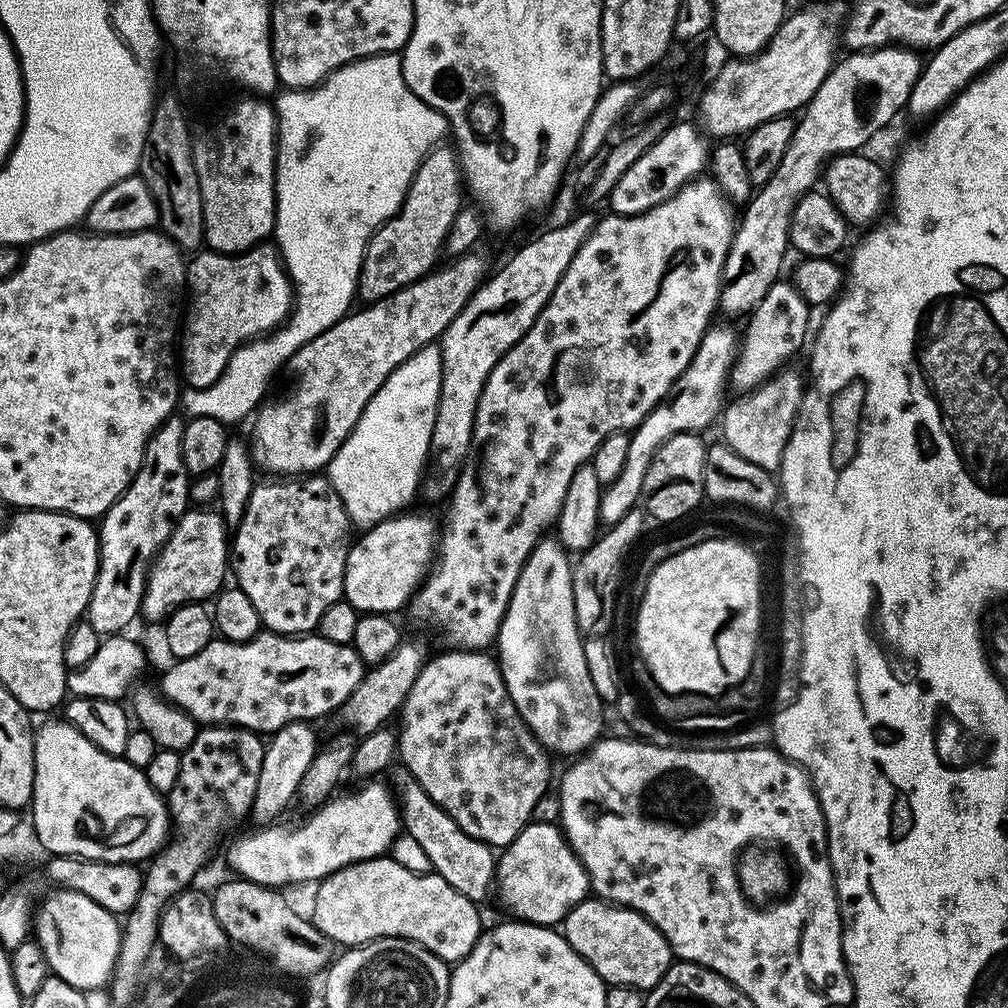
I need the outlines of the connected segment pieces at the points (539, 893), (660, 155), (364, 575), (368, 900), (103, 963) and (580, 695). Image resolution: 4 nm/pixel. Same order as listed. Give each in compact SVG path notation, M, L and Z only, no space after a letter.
M530 822L499 853L496 861L495 891L500 891L500 900L512 911L515 919L525 924L559 925L568 916L575 904L581 904L589 895L588 875L582 862L576 857L576 851L570 847L563 831L556 824L538 824Z
M673 123L653 142L650 150L646 150L646 154L642 154L642 158L638 158L638 162L634 162L634 166L630 166L622 178L618 178L618 186L614 186L607 198L615 215L633 216L650 210L666 202L666 198L674 195L683 184L697 179L705 171L710 160L710 144L707 144L709 141L702 135L701 129L693 124Z
M409 511L407 514L397 514L367 529L364 536L355 541L348 550L346 558L346 578L344 579L343 599L354 606L357 612L383 612L396 614L400 607L407 605L415 596L417 588L424 583L433 563L434 553L438 548L438 524L428 516L419 516Z
M388 854L376 856L372 860L354 862L319 881L315 888L316 897L312 900L310 919L317 930L336 946L369 944L371 940L397 936L426 946L426 950L430 950L440 960L455 962L470 954L474 942L478 942L482 931L480 912L476 909L479 907L473 900L458 894L458 890L454 890L454 886L450 886L446 878L435 875L431 871L415 873L414 870L400 866Z
M69 888L52 890L43 900L44 897L34 912L34 939L40 943L42 954L46 954L51 975L62 978L62 982L70 982L70 986L80 989L85 994L91 993L91 988L103 989L112 979L115 962L119 956L121 921L113 913L98 906L98 902L86 898L86 894L71 892Z
M545 535L532 548L522 566L522 574L514 586L514 594L506 606L500 632L496 636L495 651L500 651L498 663L504 676L504 685L514 702L516 712L528 723L529 730L539 738L549 753L561 752L567 758L583 754L601 739L604 728L604 712L600 695L590 682L590 670L586 666L584 640L575 616L575 594L572 585L573 561L555 535Z

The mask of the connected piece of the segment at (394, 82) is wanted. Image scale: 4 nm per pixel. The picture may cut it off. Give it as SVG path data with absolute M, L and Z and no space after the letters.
M382 52L379 56L363 56L353 64L344 64L338 70L331 72L323 82L317 84L314 88L281 91L275 97L274 107L276 110L276 226L274 229L274 243L284 267L288 269L288 278L294 285L294 307L288 319L279 328L257 339L249 340L238 350L234 350L226 370L222 370L222 374L213 384L205 388L188 388L183 393L182 408L189 412L187 414L189 417L205 416L206 418L214 418L225 426L236 424L239 420L246 419L248 415L249 419L257 411L261 401L269 395L269 393L267 394L268 383L271 382L272 375L283 364L285 367L291 361L292 356L298 350L302 350L302 346L306 346L306 342L318 338L318 334L330 330L330 326L334 326L343 316L348 315L353 307L352 299L355 301L358 296L360 271L364 265L364 255L370 238L402 206L418 166L422 163L424 157L443 141L440 139L443 138L444 132L446 136L450 128L448 121L445 120L444 115L437 108L432 108L426 102L422 102L422 98L418 98L418 94L414 94L414 90L410 90L410 86L406 86L406 78L402 74L402 62L400 56L395 52Z

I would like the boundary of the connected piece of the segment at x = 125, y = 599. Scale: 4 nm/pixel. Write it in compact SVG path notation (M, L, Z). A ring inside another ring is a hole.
M169 416L149 438L138 474L99 521L100 565L90 594L86 622L98 630L101 638L123 633L135 622L136 616L138 620L148 570L180 521L180 515L190 507L190 473L182 458L185 421L178 417Z

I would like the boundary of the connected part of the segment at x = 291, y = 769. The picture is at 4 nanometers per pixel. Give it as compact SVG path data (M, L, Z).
M295 720L286 726L282 726L277 732L271 733L264 749L261 774L258 775L257 792L253 798L250 811L251 818L260 826L267 826L277 821L288 808L291 800L297 799L302 777L310 762L314 762L318 751L316 744L316 732L311 723L303 720Z

